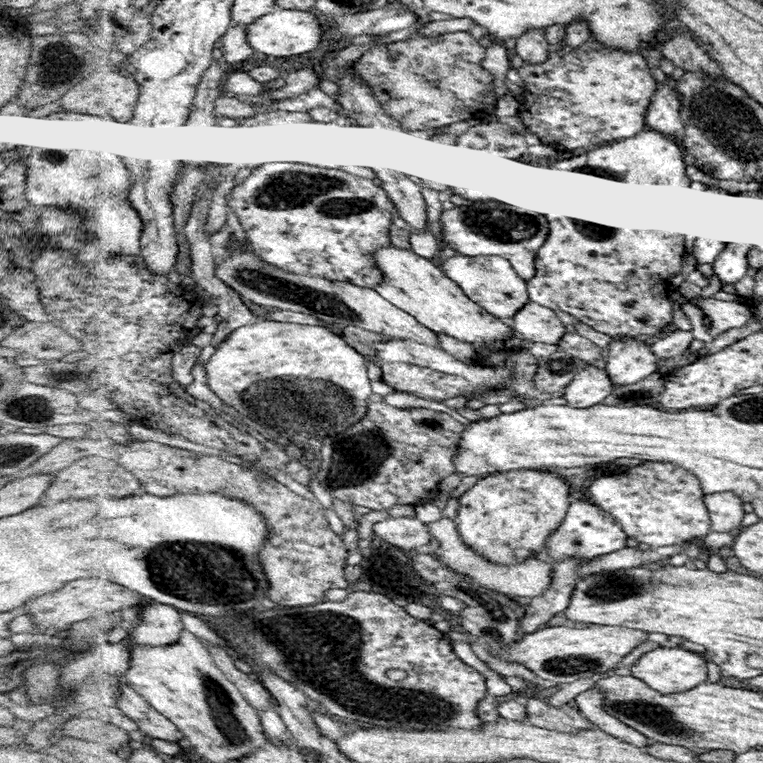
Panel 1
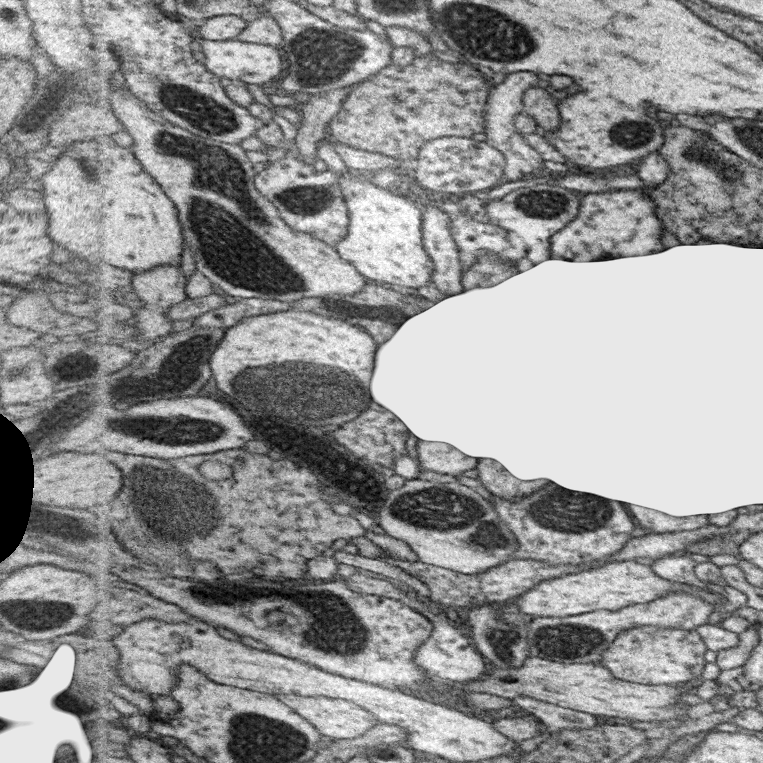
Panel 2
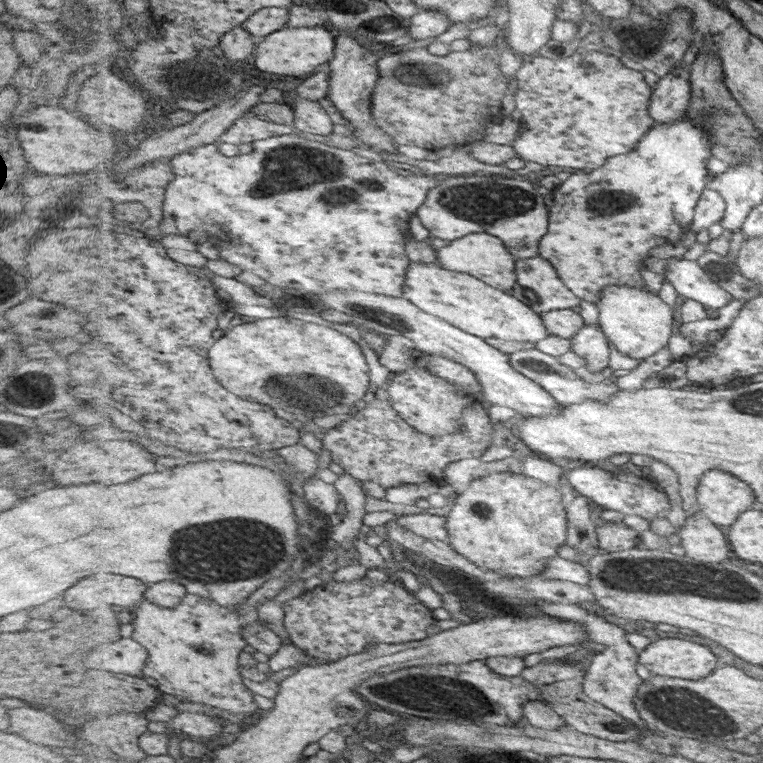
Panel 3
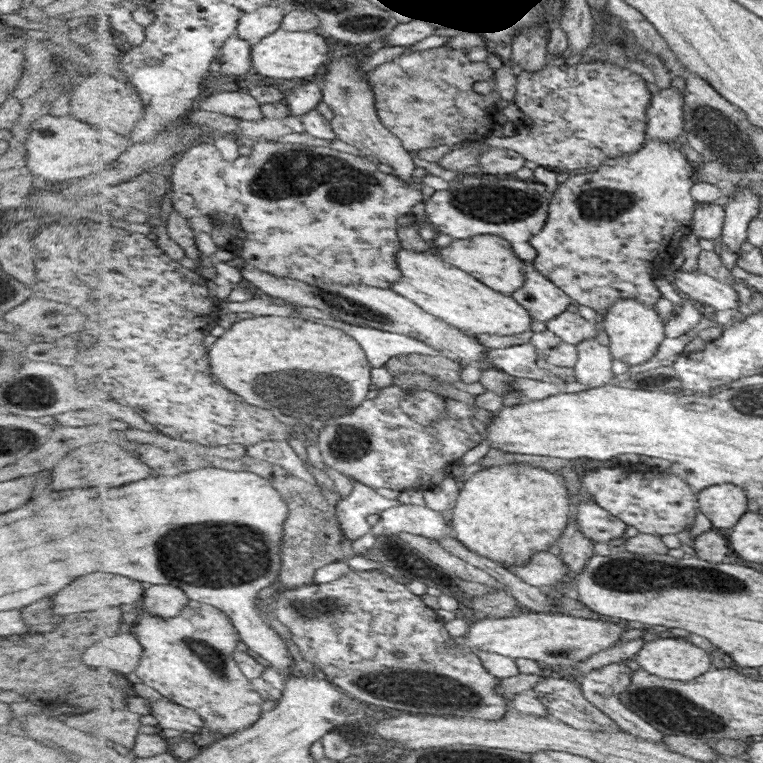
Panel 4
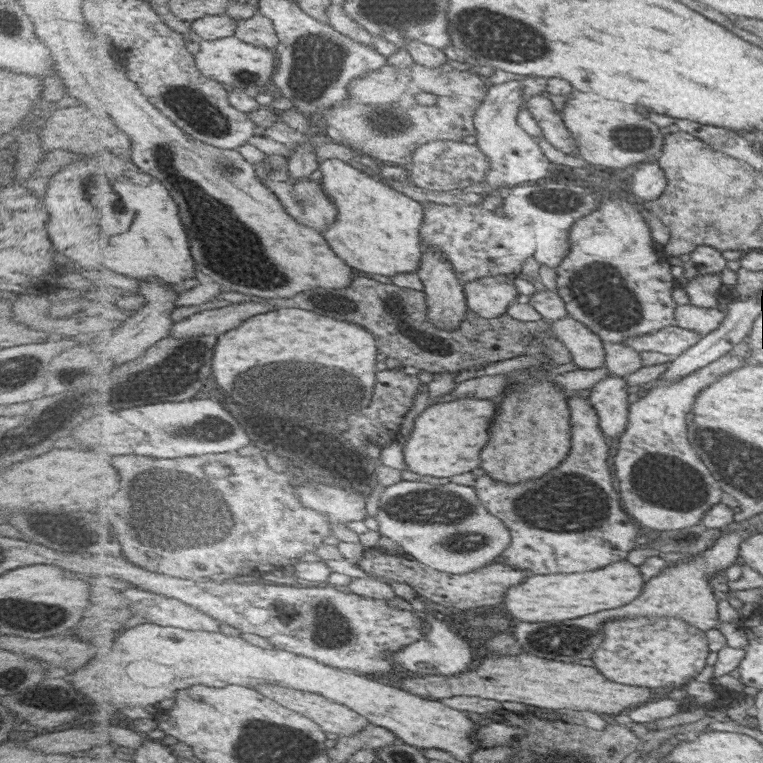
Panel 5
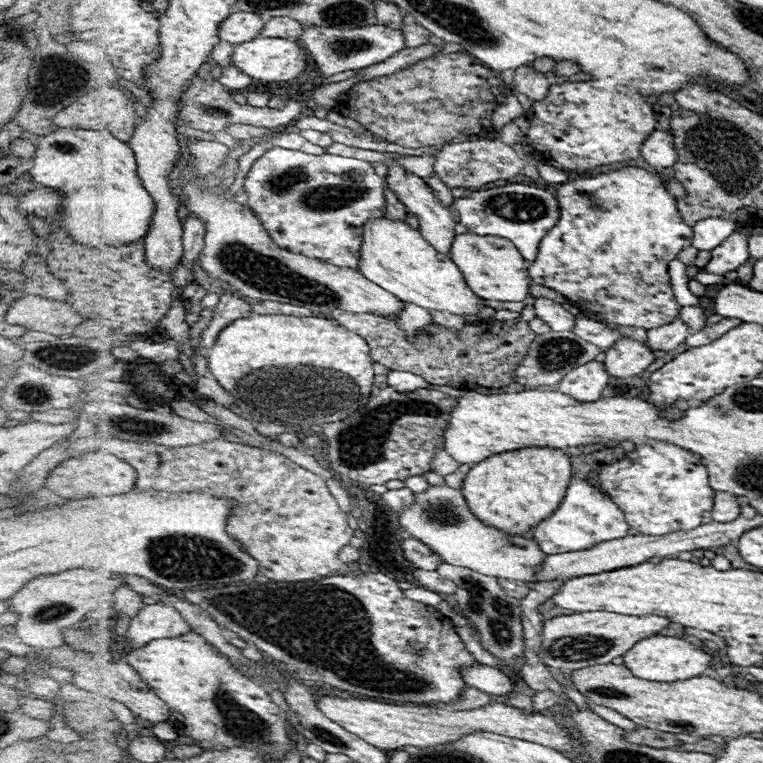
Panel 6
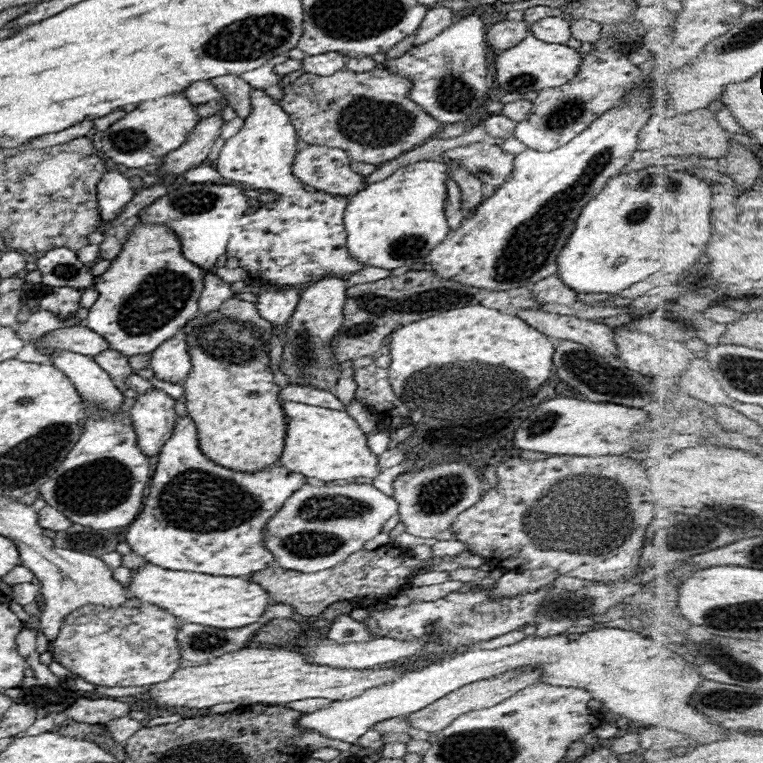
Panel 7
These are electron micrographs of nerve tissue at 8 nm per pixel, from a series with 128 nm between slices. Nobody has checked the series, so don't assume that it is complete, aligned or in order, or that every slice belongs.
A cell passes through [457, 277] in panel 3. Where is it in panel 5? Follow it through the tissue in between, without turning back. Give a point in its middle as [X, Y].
[379, 231]

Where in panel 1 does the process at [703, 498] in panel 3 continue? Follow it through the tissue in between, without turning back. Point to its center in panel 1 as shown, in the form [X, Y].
[725, 509]

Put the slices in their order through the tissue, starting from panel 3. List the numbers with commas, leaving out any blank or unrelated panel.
3, 4, 1, 6, 2, 5, 7

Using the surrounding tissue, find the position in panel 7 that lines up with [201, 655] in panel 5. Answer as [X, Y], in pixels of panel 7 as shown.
[561, 655]

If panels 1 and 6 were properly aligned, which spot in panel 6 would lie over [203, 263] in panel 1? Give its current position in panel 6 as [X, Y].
[205, 249]

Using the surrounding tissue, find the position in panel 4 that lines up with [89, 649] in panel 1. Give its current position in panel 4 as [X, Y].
[90, 640]

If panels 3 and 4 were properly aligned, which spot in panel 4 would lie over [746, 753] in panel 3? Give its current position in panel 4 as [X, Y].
[746, 753]

